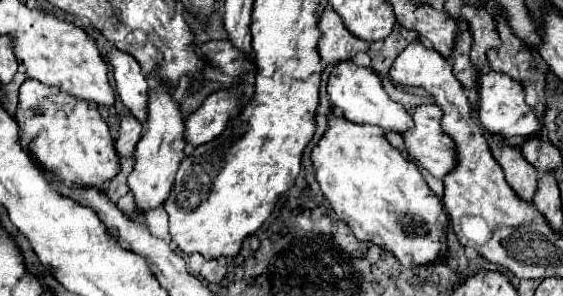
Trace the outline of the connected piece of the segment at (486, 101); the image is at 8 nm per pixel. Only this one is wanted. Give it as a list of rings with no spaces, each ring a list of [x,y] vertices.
[[[483,72],[479,80],[479,116],[477,120],[481,126],[491,132],[499,134],[503,138],[513,138],[513,136],[533,136],[539,130],[543,130],[543,122],[537,116],[537,112],[525,104],[525,92],[523,84],[519,80],[513,80],[501,72]]]

